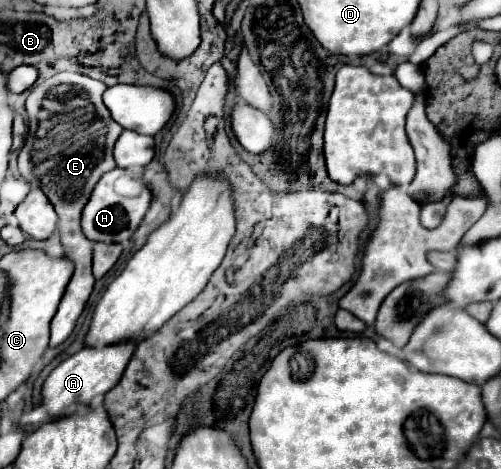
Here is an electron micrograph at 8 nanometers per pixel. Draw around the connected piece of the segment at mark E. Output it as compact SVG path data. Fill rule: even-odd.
M63 72L63 74L51 76L45 82L41 82L39 86L35 86L27 98L27 104L25 104L27 116L29 116L29 134L27 134L25 146L19 152L19 172L27 182L31 182L31 186L41 188L45 192L45 196L51 200L51 204L55 206L55 212L59 216L57 228L61 234L61 244L65 248L65 256L75 262L75 274L65 290L65 296L59 304L55 318L51 320L51 348L57 348L59 344L63 344L71 336L75 322L81 316L85 302L91 296L93 284L95 284L95 278L91 274L93 242L85 238L85 234L79 226L79 218L81 218L83 206L87 204L91 190L95 188L99 178L105 172L117 168L117 164L113 162L113 144L117 142L117 138L123 130L115 120L111 120L109 110L103 106L103 92L105 90L107 90L107 86L103 86L103 82L95 82L95 78L89 78L85 74L75 74L75 72ZM43 96L51 96L51 100L63 100L59 104L69 104L69 100L71 100L71 104L87 104L87 106L91 106L91 112L83 114L79 118L73 118L71 130L59 134L57 138L51 138L49 134L43 134L39 130L37 112L41 112Z

